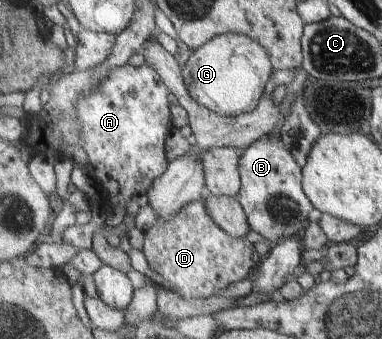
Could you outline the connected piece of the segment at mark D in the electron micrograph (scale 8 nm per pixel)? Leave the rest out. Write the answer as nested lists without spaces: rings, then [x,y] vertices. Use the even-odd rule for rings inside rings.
[[[206,198],[184,206],[170,222],[158,221],[144,235],[143,253],[149,267],[185,298],[218,295],[230,283],[250,277],[262,260],[248,239],[228,235],[207,212]]]

